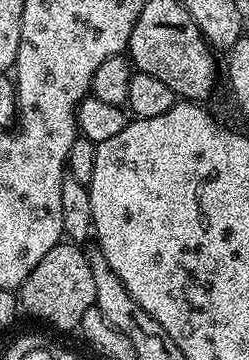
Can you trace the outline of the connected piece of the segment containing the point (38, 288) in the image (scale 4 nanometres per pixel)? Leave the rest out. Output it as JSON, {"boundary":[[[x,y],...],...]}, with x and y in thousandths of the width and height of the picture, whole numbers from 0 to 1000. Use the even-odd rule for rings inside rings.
{"boundary":[[[241,672],[161,728],[145,728],[145,750],[112,761],[80,803],[80,844],[108,856],[153,889],[237,911],[249,922],[281,922],[325,903],[337,861],[378,853],[386,828],[386,783],[369,772],[349,708],[325,700],[297,672]]]}

